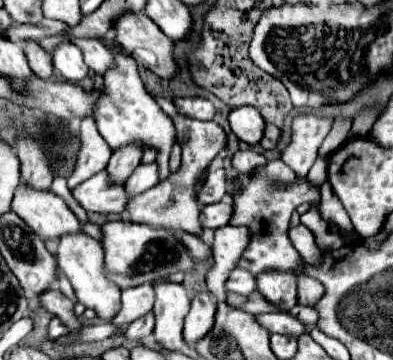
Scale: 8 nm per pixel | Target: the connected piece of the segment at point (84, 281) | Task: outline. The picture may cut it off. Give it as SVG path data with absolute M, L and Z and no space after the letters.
M86 232L64 234L64 238L60 238L56 258L58 258L60 270L68 276L68 280L70 280L74 292L76 292L78 302L82 302L86 308L96 310L96 314L104 320L110 320L118 314L118 310L120 310L120 290L116 288L114 282L110 282L104 276L104 250L102 250L98 240L94 240Z

